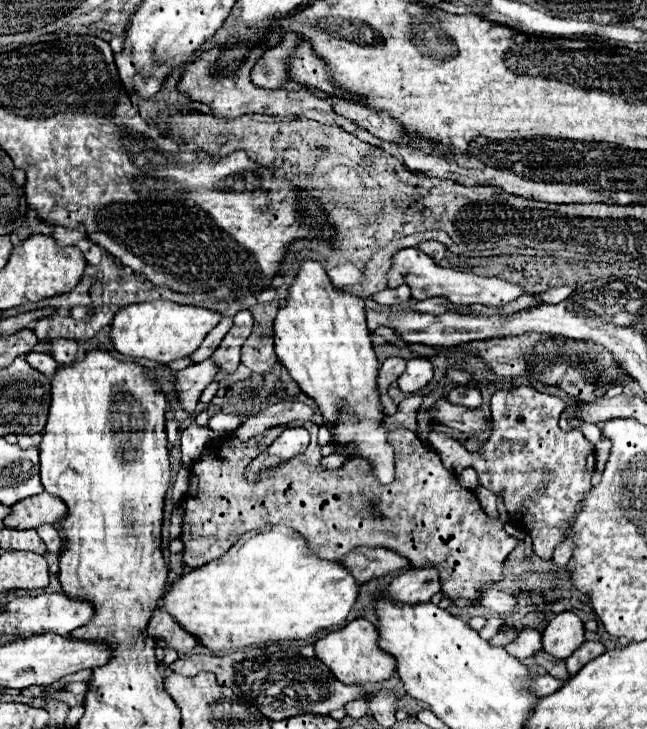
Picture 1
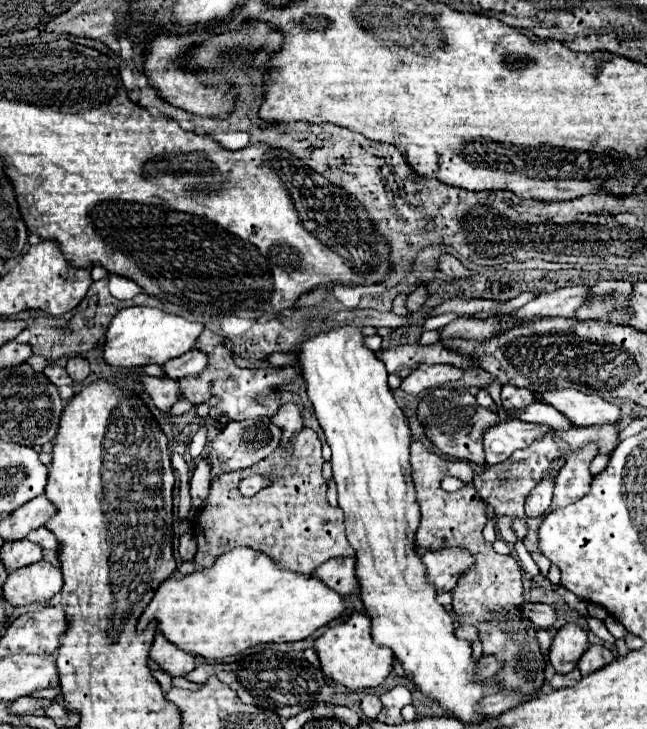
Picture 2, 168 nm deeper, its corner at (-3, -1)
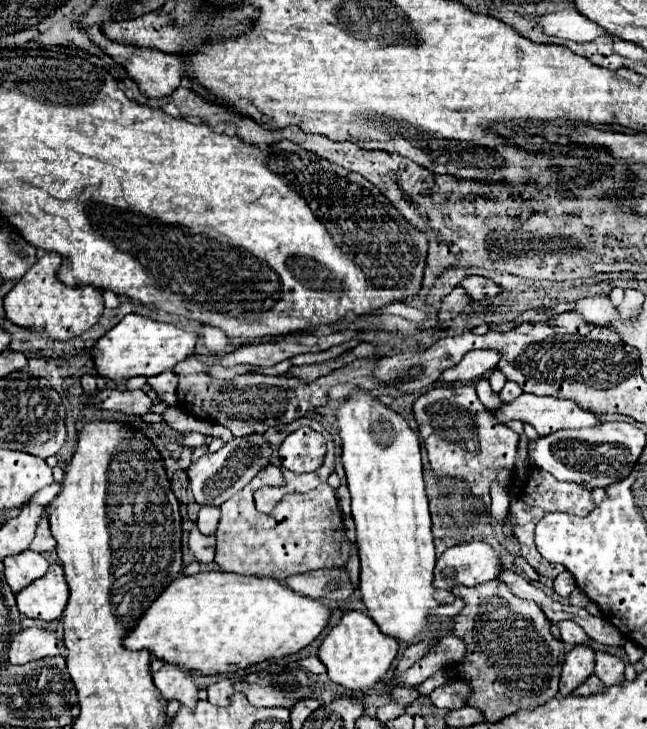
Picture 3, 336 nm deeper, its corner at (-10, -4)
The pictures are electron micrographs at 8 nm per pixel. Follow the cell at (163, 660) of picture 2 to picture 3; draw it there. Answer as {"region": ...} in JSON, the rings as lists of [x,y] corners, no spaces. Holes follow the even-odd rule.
{"region":[[[163,664],[163,668],[153,674],[153,682],[165,700],[177,700],[191,710],[195,708],[199,690],[193,684],[193,676],[189,672],[173,668],[173,664]]]}

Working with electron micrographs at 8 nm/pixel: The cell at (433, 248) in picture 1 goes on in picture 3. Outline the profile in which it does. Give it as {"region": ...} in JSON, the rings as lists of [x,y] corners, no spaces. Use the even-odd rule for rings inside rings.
{"region":[[[469,276],[463,280],[461,286],[467,290],[467,294],[473,300],[491,300],[503,292],[493,280],[483,278],[483,276]]]}

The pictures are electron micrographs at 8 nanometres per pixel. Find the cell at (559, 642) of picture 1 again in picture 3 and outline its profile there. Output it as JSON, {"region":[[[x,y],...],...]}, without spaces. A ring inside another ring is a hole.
{"region":[[[575,646],[571,652],[565,656],[563,664],[563,674],[561,674],[561,684],[559,684],[559,694],[569,696],[575,688],[579,688],[595,668],[595,652],[589,646]]]}

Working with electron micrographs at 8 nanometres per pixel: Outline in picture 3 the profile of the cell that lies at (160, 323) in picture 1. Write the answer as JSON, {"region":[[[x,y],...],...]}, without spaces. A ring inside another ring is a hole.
{"region":[[[127,314],[115,328],[95,342],[91,350],[97,376],[107,380],[127,380],[133,376],[157,376],[165,370],[173,370],[177,362],[191,356],[195,348],[195,336],[175,328],[173,324],[153,322],[139,314]]]}

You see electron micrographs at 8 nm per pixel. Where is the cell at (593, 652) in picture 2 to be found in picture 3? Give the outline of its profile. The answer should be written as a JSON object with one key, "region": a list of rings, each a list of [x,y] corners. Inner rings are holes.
{"region":[[[595,652],[595,674],[605,686],[621,684],[625,680],[623,672],[625,672],[625,664],[619,658],[607,652]]]}

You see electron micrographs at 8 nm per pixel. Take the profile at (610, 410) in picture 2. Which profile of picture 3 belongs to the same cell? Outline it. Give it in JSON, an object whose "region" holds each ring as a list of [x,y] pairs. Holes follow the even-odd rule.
{"region":[[[521,394],[509,404],[501,404],[499,408],[491,410],[491,414],[499,420],[499,424],[507,424],[511,420],[519,420],[523,424],[529,424],[537,430],[539,436],[553,434],[563,428],[585,428],[585,426],[595,426],[599,424],[597,414],[583,412],[577,404],[571,404],[571,400],[555,400],[551,396],[535,396],[535,394]]]}

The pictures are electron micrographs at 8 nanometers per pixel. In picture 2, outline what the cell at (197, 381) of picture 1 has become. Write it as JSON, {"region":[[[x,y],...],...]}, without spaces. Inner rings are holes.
{"region":[[[144,377],[142,379],[146,393],[154,399],[156,407],[160,411],[170,411],[172,405],[180,399],[180,383],[178,379],[170,379],[170,377]]]}

